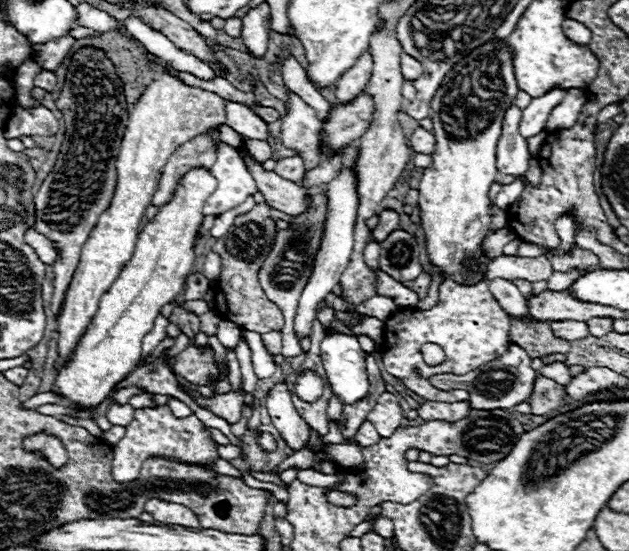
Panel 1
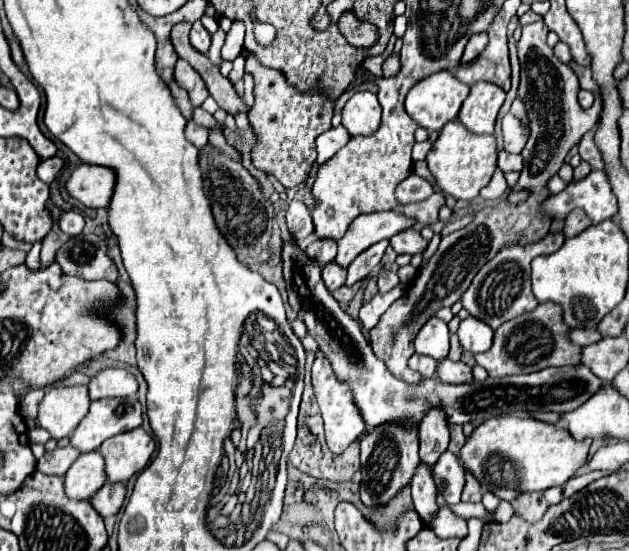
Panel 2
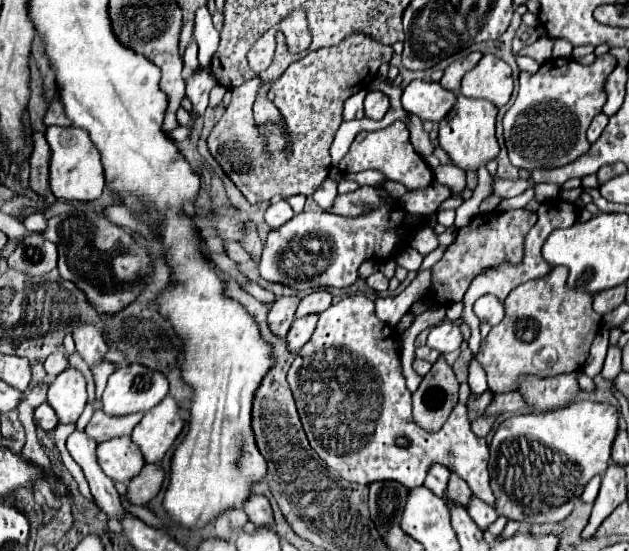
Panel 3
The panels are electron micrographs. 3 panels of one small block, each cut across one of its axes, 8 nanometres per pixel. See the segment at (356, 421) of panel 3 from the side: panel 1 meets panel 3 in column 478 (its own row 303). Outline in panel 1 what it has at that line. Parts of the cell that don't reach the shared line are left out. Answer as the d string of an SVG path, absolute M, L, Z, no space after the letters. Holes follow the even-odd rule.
M444 280L440 284L440 300L434 308L398 310L396 314L392 314L392 318L386 320L382 362L388 374L400 378L402 384L420 398L432 402L460 402L468 400L468 394L464 390L438 390L428 382L428 378L436 374L462 376L468 374L470 370L480 368L482 364L488 364L490 360L496 360L512 344L508 332L510 318L492 296L486 282L478 282L476 286L458 286L452 280ZM426 342L438 344L446 354L446 360L434 366L432 370L420 370L420 366L426 364L420 352L422 344ZM414 370L418 370L420 376L416 376Z

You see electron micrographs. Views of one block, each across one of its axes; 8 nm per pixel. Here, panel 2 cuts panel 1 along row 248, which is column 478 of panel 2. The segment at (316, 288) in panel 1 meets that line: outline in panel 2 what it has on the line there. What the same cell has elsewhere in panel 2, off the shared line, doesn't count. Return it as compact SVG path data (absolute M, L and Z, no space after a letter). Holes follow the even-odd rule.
M468 316L458 326L460 344L464 346L464 350L468 350L472 354L486 352L492 346L492 334L494 334L494 330L474 316Z

